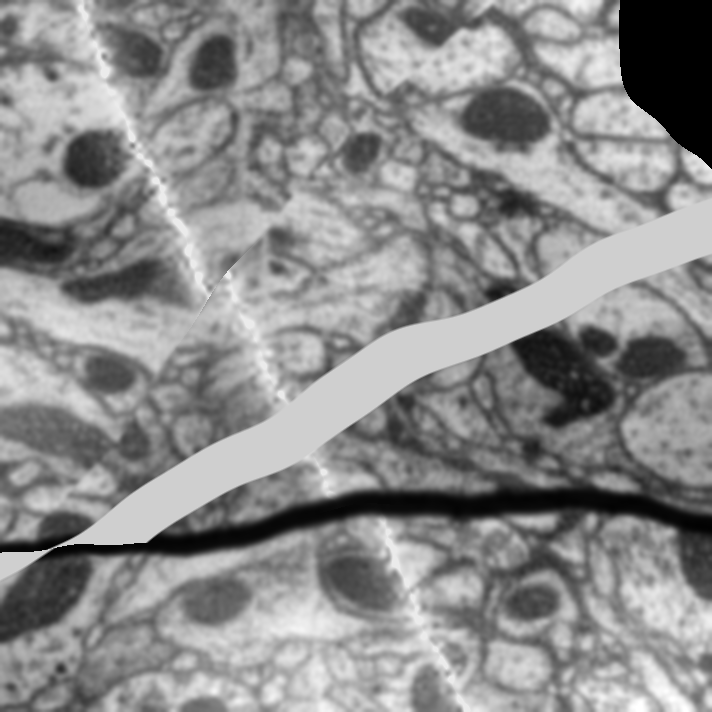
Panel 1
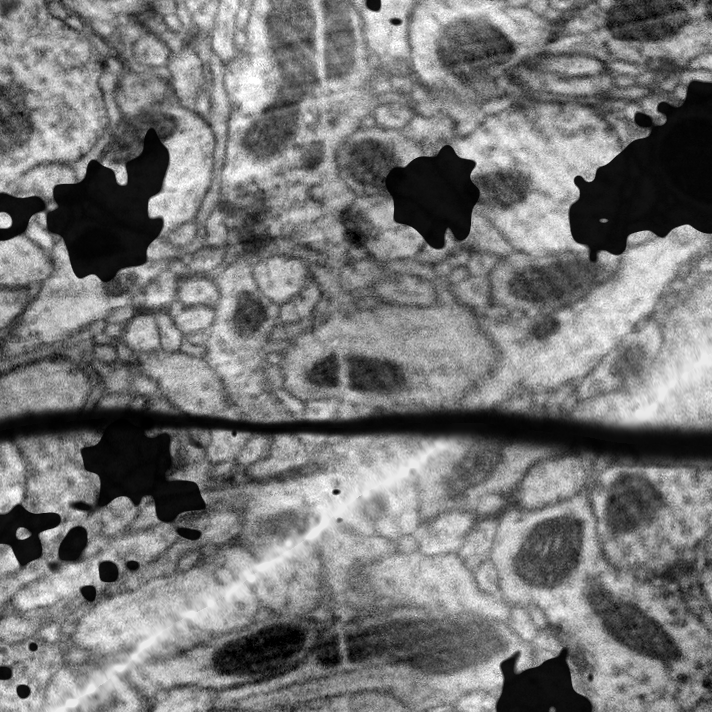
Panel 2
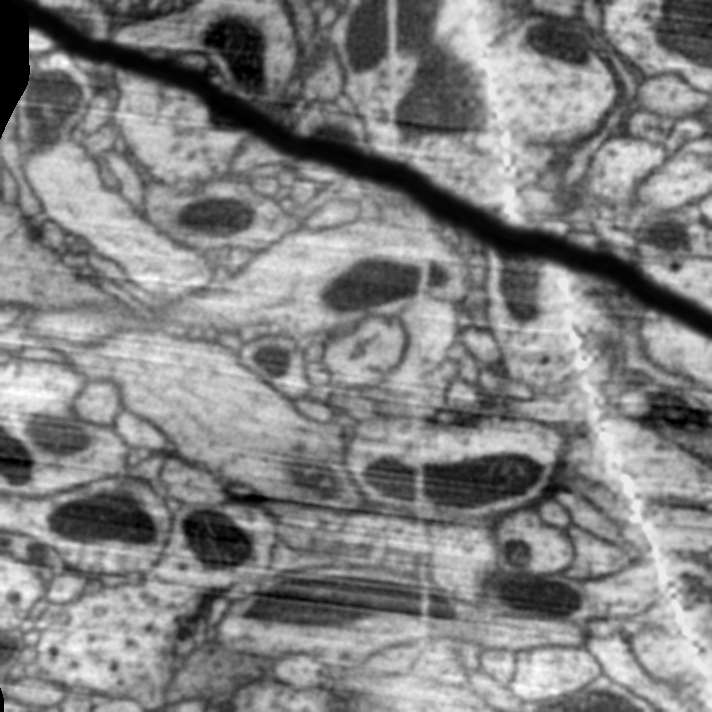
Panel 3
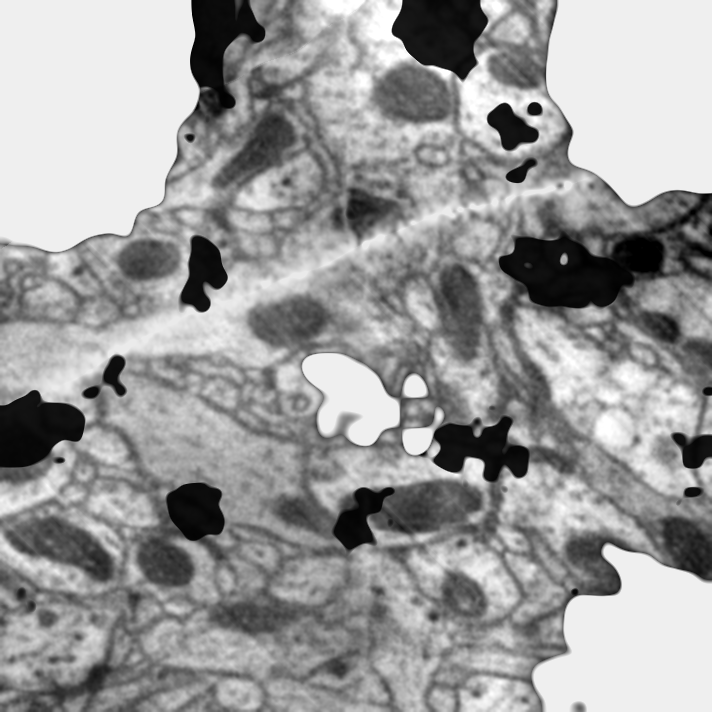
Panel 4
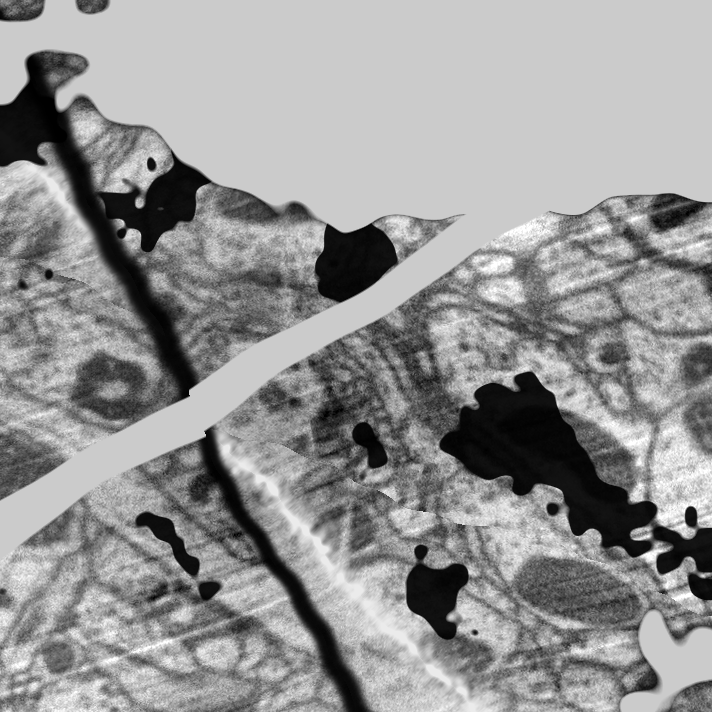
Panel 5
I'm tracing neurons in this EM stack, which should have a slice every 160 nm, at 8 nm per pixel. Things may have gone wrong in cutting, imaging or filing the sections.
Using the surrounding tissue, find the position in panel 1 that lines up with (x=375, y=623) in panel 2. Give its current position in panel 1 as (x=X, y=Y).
(x=280, y=568)

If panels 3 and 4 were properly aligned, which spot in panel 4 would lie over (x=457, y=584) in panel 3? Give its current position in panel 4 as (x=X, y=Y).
(x=398, y=611)

